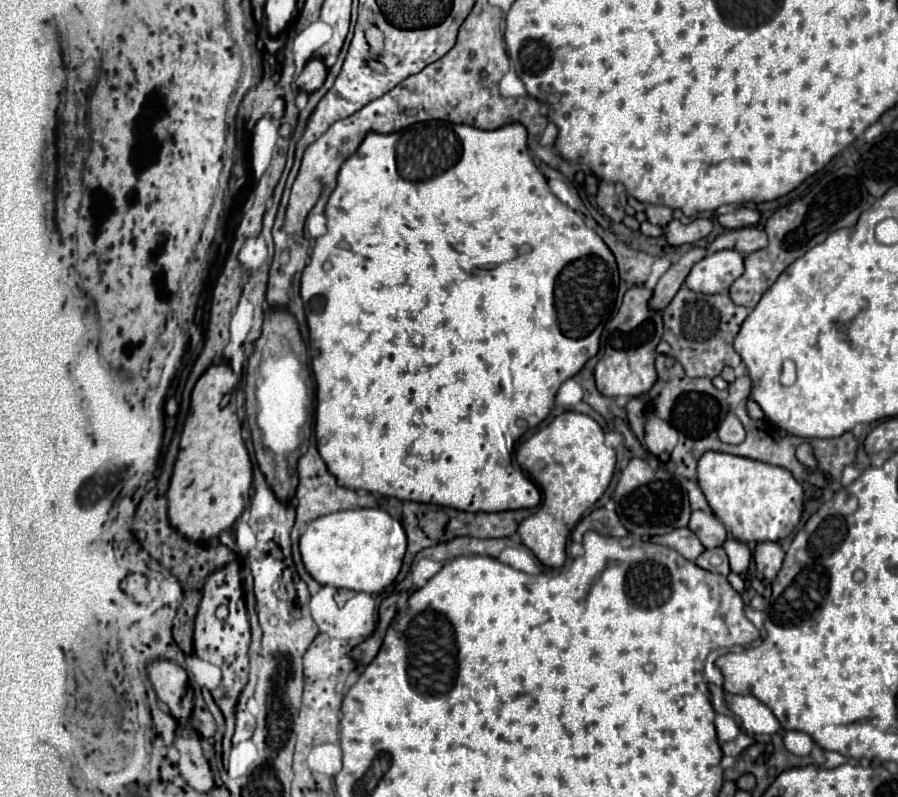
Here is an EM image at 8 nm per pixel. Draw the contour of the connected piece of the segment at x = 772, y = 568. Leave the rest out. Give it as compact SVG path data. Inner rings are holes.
M765 541L765 543L757 545L757 549L755 549L757 569L765 575L765 579L770 583L777 577L781 563L783 563L783 557L785 557L785 553L783 553L781 545L771 543L771 541Z

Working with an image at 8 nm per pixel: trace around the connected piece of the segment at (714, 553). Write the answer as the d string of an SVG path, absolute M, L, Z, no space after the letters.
M721 547L717 549L707 549L703 551L695 563L701 567L701 569L707 569L707 571L713 571L713 573L721 573L721 575L727 575L731 569L729 569L729 559L725 555L725 551Z

